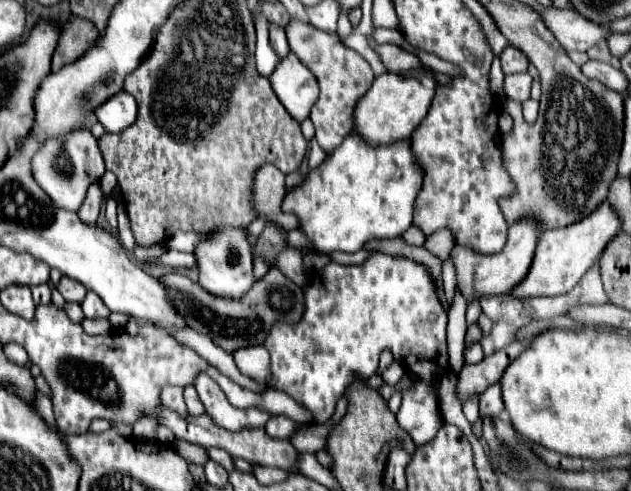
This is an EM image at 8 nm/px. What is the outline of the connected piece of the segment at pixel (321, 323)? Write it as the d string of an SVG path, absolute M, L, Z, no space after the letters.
M372 253L362 265L338 265L328 263L314 275L304 287L304 313L294 325L274 323L264 347L270 353L270 377L268 387L288 393L292 399L302 403L314 417L316 423L324 423L332 417L336 401L354 381L354 377L366 379L378 369L378 357L384 349L392 351L394 361L404 363L412 385L402 391L402 405L396 413L398 425L412 437L416 445L430 443L440 427L444 425L438 411L438 397L434 393L436 375L448 371L448 347L446 347L446 323L448 317L434 293L434 285L428 269L422 263L410 259L396 259L382 253Z

